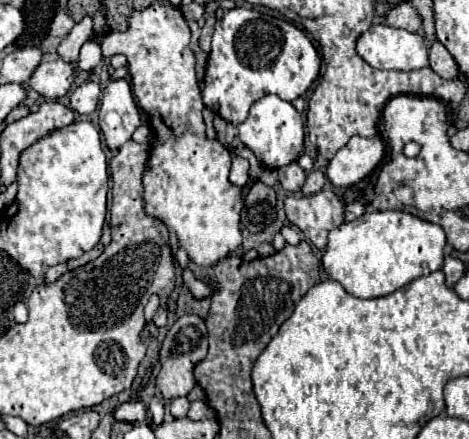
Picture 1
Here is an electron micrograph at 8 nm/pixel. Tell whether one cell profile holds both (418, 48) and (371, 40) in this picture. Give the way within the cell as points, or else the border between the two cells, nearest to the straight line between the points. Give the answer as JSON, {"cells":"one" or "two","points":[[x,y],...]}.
{"cells":"one","points":[[394,55]]}

